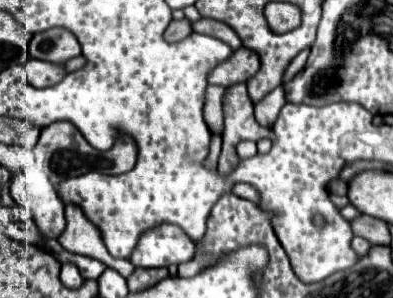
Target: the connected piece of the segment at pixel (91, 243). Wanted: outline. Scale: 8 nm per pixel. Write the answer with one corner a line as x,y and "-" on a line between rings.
69,204
65,208
65,220
67,220
65,232
61,232
61,236
57,238
59,244
65,250
75,252
75,254
83,254
83,256
89,256
89,258
95,258
95,260
101,260
105,266
117,270
123,278
129,278
133,274
135,266
129,260
113,258
107,252
99,230
93,224
89,224
85,214
77,206

